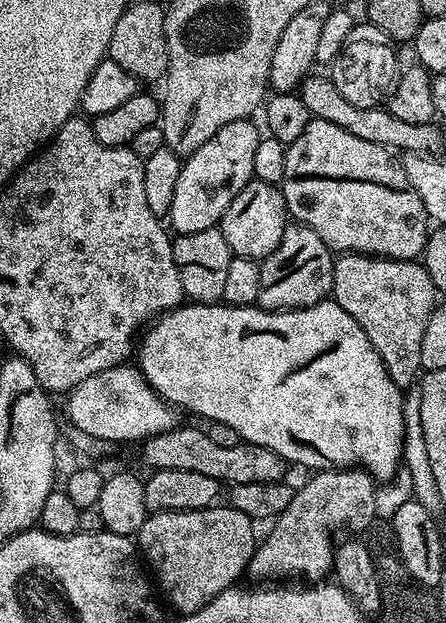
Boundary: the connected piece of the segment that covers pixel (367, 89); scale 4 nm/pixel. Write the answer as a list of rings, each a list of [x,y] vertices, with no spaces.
[[[369,22],[356,23],[345,38],[340,53],[329,65],[331,81],[341,90],[341,95],[353,102],[353,106],[377,108],[386,105],[399,81],[401,63],[396,45],[377,26]]]

